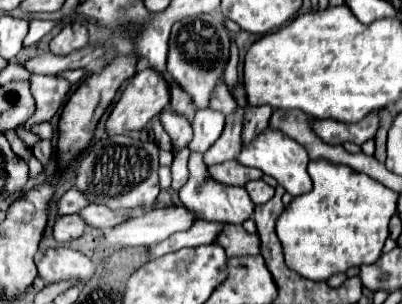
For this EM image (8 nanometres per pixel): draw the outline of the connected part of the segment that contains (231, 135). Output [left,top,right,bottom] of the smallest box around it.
[203,108,243,166]

